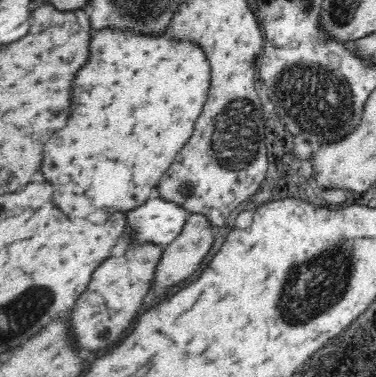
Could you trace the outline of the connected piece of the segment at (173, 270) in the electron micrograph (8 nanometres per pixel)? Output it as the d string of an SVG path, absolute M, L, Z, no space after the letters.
M189 215L180 234L168 246L163 247L162 256L160 256L156 270L154 270L154 278L150 282L150 289L159 288L164 292L164 290L186 280L188 276L192 276L200 268L200 264L202 264L204 256L208 254L212 242L214 242L214 234L212 234L212 227L208 223L208 219L204 215Z

